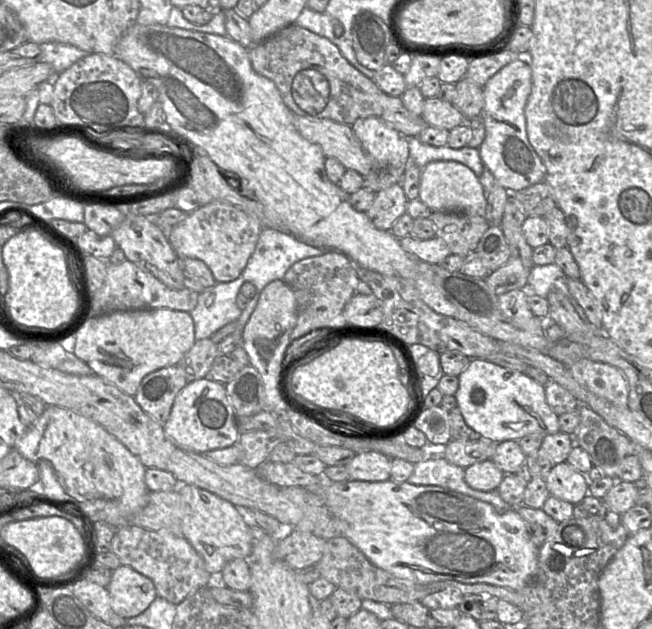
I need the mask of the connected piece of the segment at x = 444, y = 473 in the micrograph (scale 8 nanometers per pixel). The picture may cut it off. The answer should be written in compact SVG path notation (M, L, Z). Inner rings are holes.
M431 452L424 461L414 465L414 471L407 482L413 485L438 486L456 491L489 503L499 512L514 509L501 499L497 490L481 492L470 488L464 480L464 470L449 463L440 454Z

